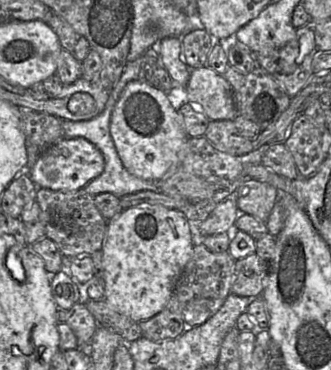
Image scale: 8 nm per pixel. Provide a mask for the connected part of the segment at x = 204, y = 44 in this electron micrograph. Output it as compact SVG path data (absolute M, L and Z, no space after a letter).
M195 28L181 37L182 55L191 69L207 66L207 58L215 39L203 28Z

